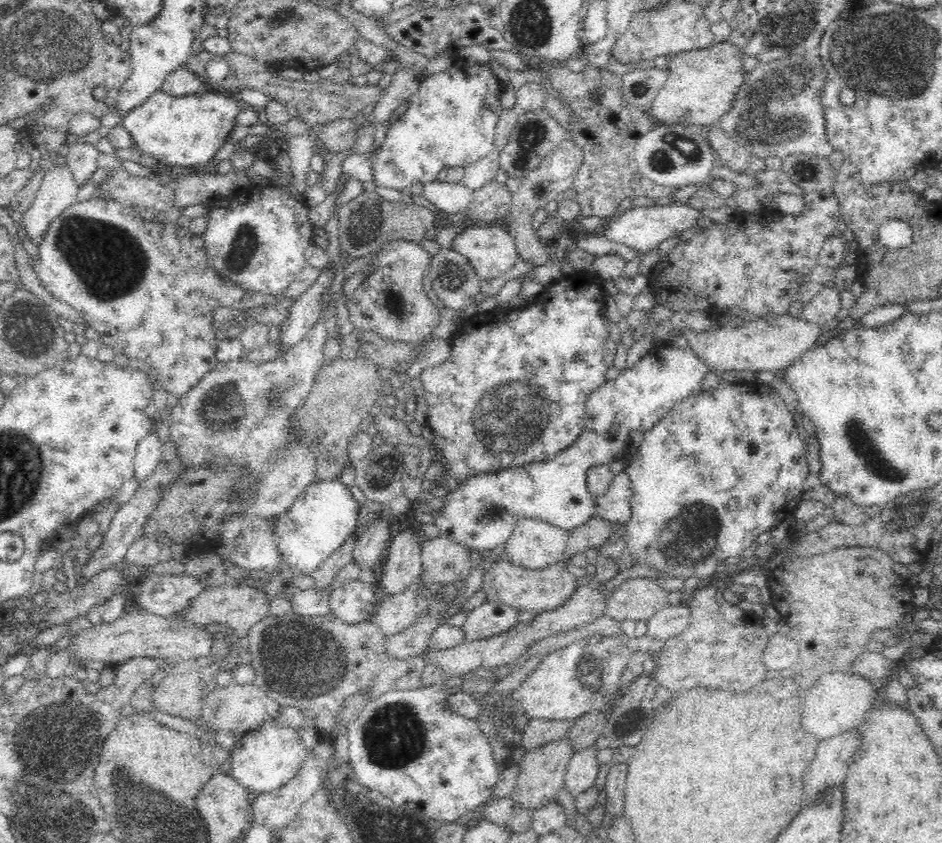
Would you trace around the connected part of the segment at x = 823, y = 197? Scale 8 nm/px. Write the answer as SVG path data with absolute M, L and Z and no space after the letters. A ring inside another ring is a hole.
M832 188L822 190L820 192L810 192L802 194L805 200L804 210L800 214L786 214L780 218L776 214L764 214L762 216L762 222L758 220L746 220L738 226L738 222L724 221L724 224L710 225L704 228L697 234L691 234L690 236L683 237L680 242L666 256L662 256L661 259L656 263L656 266L652 269L649 277L649 287L651 293L654 295L657 304L662 306L668 306L674 312L712 312L716 308L728 308L738 306L745 314L751 315L752 317L769 317L769 316L782 316L788 314L788 308L792 301L797 299L799 287L802 286L804 280L808 279L814 267L819 264L819 254L822 250L823 244L832 237L832 230L838 226L838 222L843 220L843 216L840 210L840 205L837 196L833 193Z

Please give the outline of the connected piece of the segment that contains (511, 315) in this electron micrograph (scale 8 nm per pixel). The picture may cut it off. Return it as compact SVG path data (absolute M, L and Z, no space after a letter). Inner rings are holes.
M567 270L561 279L553 281L536 298L525 305L509 310L500 310L488 306L482 310L468 312L465 319L458 322L457 328L450 338L453 346L450 358L438 366L427 367L419 377L422 385L424 385L426 402L428 403L428 419L425 425L432 430L437 438L438 445L442 450L440 462L446 466L447 474L449 474L452 483L462 482L469 476L478 473L496 472L508 467L522 466L531 462L554 458L561 450L572 445L576 438L580 437L585 428L583 417L586 404L590 396L607 382L606 374L609 368L603 358L605 355L604 345L608 340L608 326L603 316L605 295L606 292L601 286L601 280L591 272ZM526 366L534 368L531 375L526 374Z

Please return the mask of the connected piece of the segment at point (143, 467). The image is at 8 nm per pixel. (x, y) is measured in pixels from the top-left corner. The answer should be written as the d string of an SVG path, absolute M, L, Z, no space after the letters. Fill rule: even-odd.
M153 431L146 436L137 446L137 453L133 460L135 479L140 483L146 478L154 476L156 467L162 461L162 442L158 435Z

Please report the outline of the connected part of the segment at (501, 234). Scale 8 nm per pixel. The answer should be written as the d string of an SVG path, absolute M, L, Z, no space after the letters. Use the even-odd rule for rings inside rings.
M500 223L487 227L468 224L451 248L464 255L485 282L506 274L519 258L514 239Z

